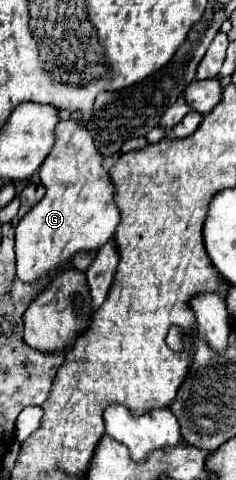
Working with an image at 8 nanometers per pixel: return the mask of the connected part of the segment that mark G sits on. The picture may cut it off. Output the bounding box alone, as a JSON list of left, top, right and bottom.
[16,120,120,282]

